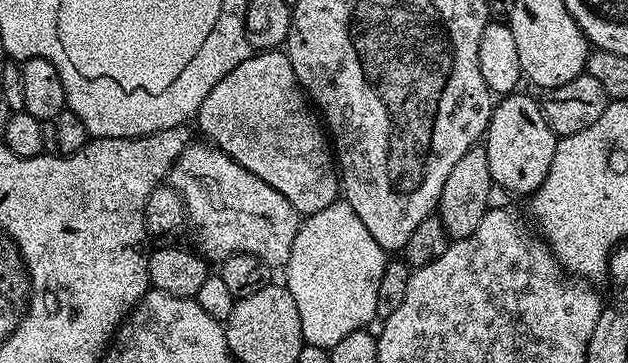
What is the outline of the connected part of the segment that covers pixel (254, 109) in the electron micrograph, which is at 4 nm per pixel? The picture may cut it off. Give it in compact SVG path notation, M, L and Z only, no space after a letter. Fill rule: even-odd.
M256 51L238 63L238 67L234 67L234 71L230 71L230 75L226 75L226 79L218 82L210 95L202 99L202 107L196 112L194 121L195 124L200 124L201 131L208 136L205 138L217 149L246 167L246 171L258 175L262 183L270 183L274 191L286 195L297 213L317 213L330 207L341 196L342 186L333 150L326 140L321 118L314 112L301 89L294 75L294 67L290 67L287 52Z

